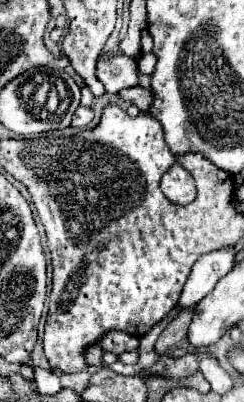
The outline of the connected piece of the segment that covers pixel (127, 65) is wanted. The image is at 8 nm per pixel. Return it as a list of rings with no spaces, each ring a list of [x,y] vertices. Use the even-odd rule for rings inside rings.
[[[105,53],[97,61],[97,79],[105,85],[105,91],[107,93],[119,93],[125,87],[135,87],[135,85],[139,85],[137,61],[133,57],[121,55],[121,53]]]

